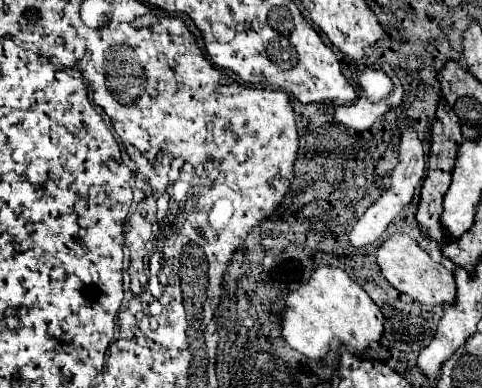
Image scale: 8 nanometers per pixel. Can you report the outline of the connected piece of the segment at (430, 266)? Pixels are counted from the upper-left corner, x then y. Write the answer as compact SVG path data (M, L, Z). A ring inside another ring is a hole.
M393 235L377 249L377 263L383 277L399 291L423 305L453 305L457 299L457 285L453 281L453 271L435 263L413 239L407 235Z

